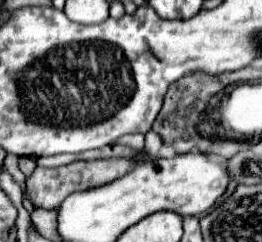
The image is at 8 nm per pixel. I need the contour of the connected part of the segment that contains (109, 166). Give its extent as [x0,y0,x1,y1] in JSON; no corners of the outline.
[27,159,133,209]

